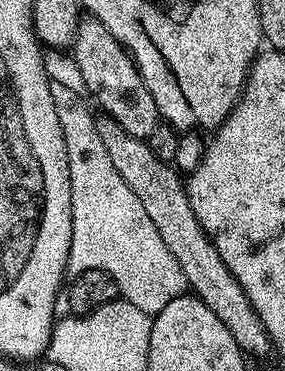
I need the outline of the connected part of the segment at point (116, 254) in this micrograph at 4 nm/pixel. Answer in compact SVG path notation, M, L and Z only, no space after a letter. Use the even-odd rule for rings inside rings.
M51 82L52 105L56 105L56 117L60 120L60 129L64 133L64 147L68 153L68 173L70 174L70 196L72 197L72 245L68 249L66 275L73 277L85 271L103 271L116 281L119 296L125 302L136 305L146 315L151 317L160 313L168 301L176 301L176 297L187 294L186 278L164 245L156 225L145 211L144 205L128 185L124 185L124 177L116 170L116 165L108 158L108 149L98 132L98 119L90 112L91 104L84 98L81 90L73 91L66 83Z

